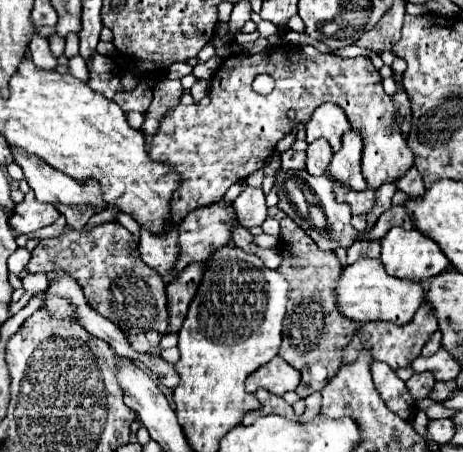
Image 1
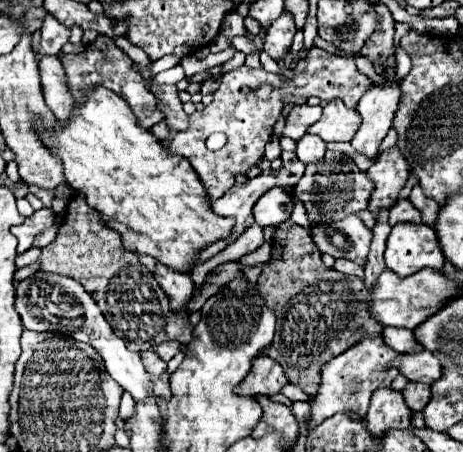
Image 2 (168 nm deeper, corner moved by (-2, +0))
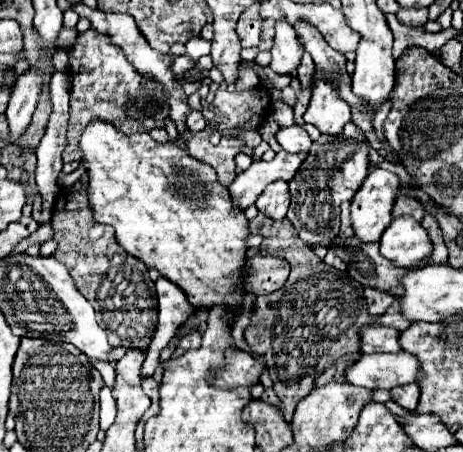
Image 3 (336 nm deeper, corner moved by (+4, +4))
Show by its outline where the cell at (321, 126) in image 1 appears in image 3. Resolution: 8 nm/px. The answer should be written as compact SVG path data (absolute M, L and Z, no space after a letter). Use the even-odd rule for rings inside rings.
M317 81L311 103L305 111L305 123L315 125L325 135L341 135L345 123L351 121L351 107L337 95L327 81Z

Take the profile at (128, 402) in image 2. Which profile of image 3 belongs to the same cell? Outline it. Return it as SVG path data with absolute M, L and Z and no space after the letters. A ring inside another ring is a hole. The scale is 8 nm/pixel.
M90 359L91 364L95 367L102 375L105 384L110 388L113 388L115 384L115 369L110 363L105 363L104 361L99 361L96 359Z

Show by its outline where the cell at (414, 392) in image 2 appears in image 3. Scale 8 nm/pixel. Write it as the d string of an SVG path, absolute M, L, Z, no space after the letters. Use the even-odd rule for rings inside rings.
M409 383L403 387L393 387L391 389L391 399L395 403L399 403L401 407L405 407L407 411L415 411L417 403L419 403L419 385L417 383Z

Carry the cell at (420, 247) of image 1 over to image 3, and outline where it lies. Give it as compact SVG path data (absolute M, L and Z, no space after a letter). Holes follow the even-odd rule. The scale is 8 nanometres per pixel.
M401 215L391 221L379 239L381 255L393 265L411 269L433 253L433 243L425 233L423 225L411 215Z

